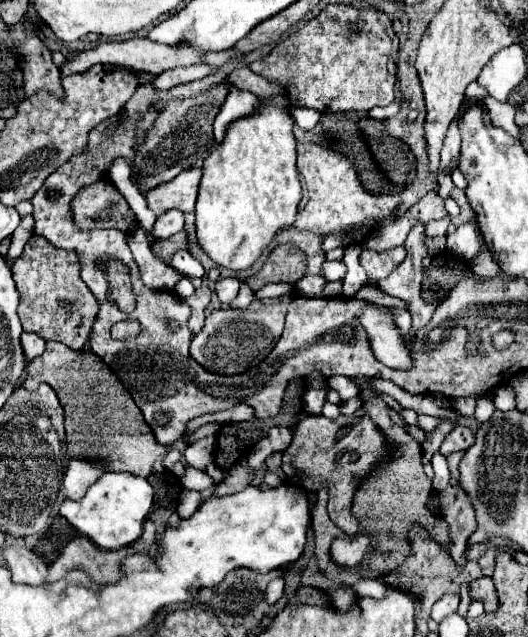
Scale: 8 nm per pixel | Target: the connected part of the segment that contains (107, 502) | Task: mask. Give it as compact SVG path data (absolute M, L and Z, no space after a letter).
M106 472L88 488L82 500L64 500L60 514L70 522L74 530L90 538L102 550L118 550L140 538L142 524L152 506L152 498L154 490L146 478L130 472Z

